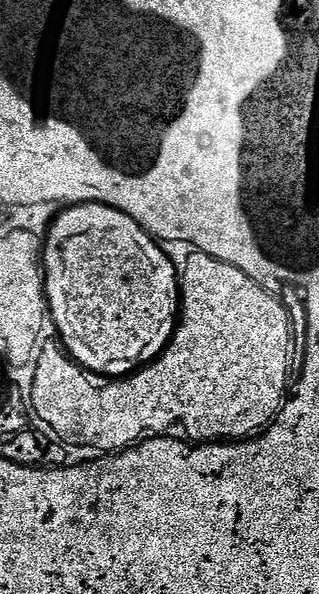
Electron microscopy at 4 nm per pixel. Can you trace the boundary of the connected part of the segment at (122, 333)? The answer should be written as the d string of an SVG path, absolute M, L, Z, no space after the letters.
M99 202L72 204L65 210L68 210L65 214L64 211L57 213L46 235L42 255L44 288L51 321L63 327L64 334L67 334L67 346L79 355L84 368L92 368L94 372L112 370L112 374L120 374L120 370L132 370L136 362L144 362L144 358L151 360L152 354L156 354L156 350L166 348L166 344L170 341L168 330L172 330L172 314L176 314L176 286L180 282L176 266L168 266L168 262L160 258L158 246L152 246L152 242L148 242L148 231L137 224L133 218L125 218L121 210L116 210L113 206L102 206Z

